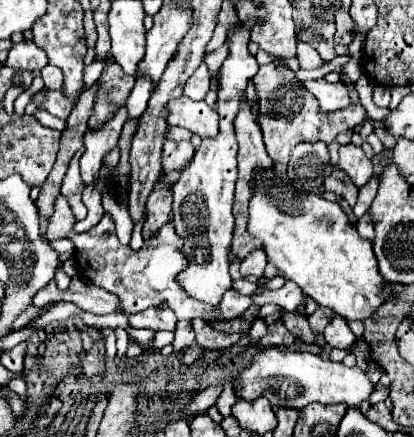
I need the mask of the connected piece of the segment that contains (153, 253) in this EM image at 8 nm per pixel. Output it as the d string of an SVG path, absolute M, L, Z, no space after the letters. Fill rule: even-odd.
M59 195L55 201L55 213L49 221L49 239L51 241L53 239L71 239L75 245L75 261L77 261L79 277L113 293L119 299L119 311L127 317L165 301L173 309L177 319L197 319L199 317L207 323L213 323L213 321L231 321L235 317L241 317L251 305L263 307L263 305L271 303L271 305L283 307L283 311L293 311L305 299L303 291L293 281L285 281L285 285L281 289L275 289L275 291L261 289L261 293L257 293L253 297L245 297L245 295L237 293L235 289L229 289L217 307L205 307L205 303L191 299L177 281L177 275L181 271L185 271L189 261L185 259L185 253L183 253L183 239L175 233L171 219L157 231L157 235L153 239L145 241L139 251L133 251L131 247L121 245L117 241L115 231L105 231L107 223L111 223L111 221L113 221L111 215L105 213L103 219L99 221L97 229L91 229L87 233L75 233L73 231L75 215L73 215L67 199L63 195Z

